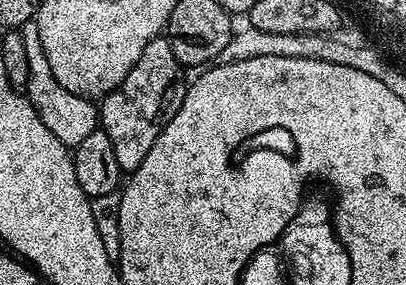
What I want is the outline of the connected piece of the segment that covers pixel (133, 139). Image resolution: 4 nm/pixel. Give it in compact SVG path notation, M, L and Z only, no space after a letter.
M169 37L153 38L140 52L140 60L124 76L124 80L111 94L107 94L100 102L100 129L112 140L112 148L116 152L116 164L120 164L123 172L133 172L144 164L144 156L152 144L164 132L168 120L176 116L180 104L186 95L187 79L182 79L184 68L176 60L176 52L172 52Z

